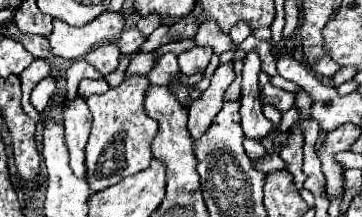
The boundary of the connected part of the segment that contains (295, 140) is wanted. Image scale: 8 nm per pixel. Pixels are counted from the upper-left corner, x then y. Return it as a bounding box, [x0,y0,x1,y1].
[280,124,306,188]

